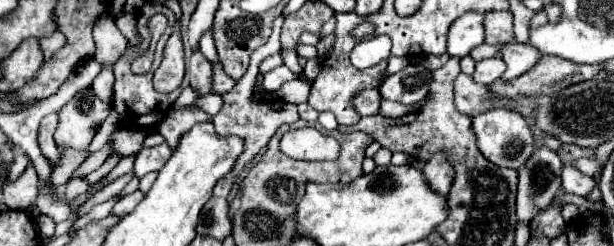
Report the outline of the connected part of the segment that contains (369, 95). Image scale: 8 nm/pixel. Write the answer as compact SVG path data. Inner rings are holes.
M366 89L354 97L354 109L360 115L374 115L380 109L380 101L382 101L382 97L376 89Z

